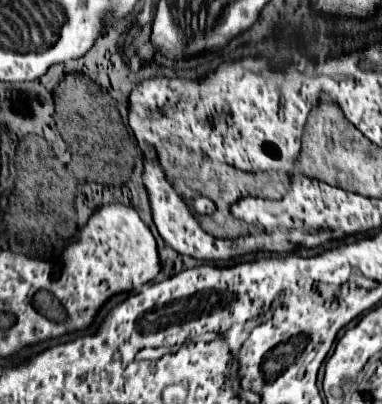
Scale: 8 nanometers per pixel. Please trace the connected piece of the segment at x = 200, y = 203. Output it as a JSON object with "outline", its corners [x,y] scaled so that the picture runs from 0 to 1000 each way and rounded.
{"outline":[[[513,490],[508,495],[508,520],[518,530],[555,530],[565,520],[565,505],[550,490]]]}

